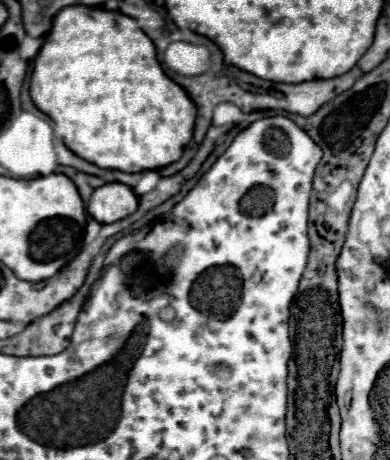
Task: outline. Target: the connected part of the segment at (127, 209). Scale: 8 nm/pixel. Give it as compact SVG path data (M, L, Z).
M106 183L94 189L88 201L88 213L98 223L120 221L130 213L134 213L136 207L138 207L138 197L124 183Z

